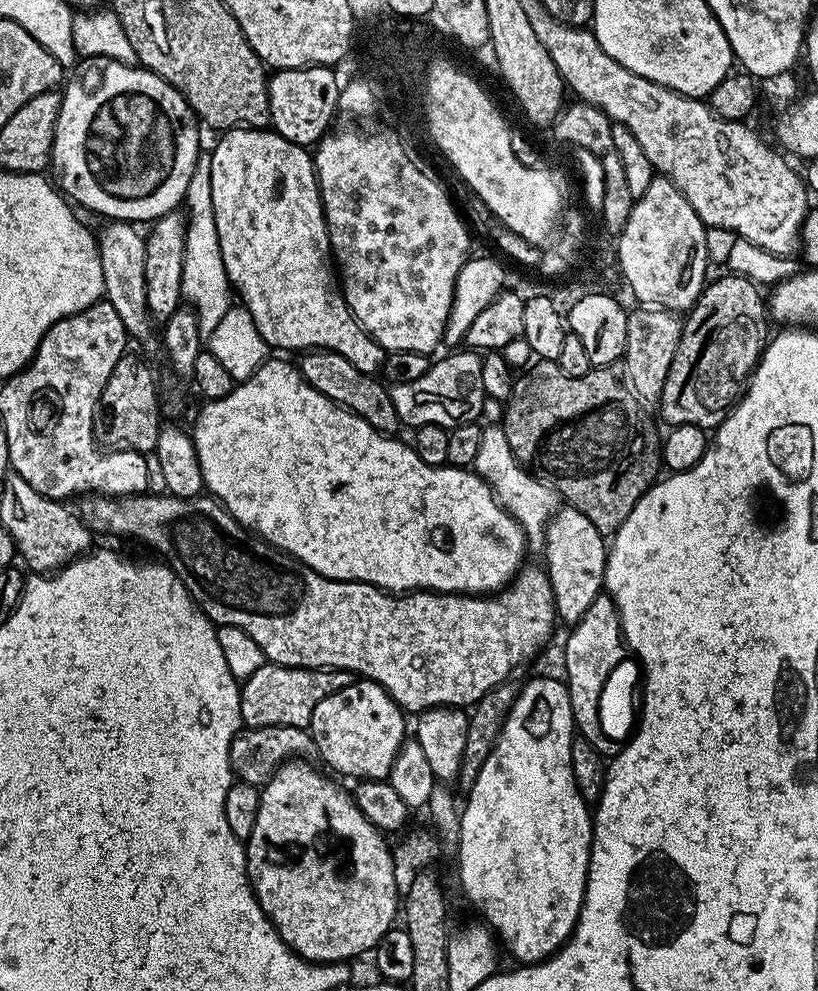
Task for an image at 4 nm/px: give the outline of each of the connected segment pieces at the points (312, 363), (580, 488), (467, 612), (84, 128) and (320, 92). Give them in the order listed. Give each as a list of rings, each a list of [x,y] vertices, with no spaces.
[[[308,350],[301,356],[304,357],[298,360],[300,373],[306,382],[310,382],[310,386],[314,386],[314,390],[318,390],[323,396],[339,404],[341,408],[353,412],[355,416],[361,416],[374,430],[385,434],[396,434],[399,433],[398,430],[401,431],[402,425],[398,418],[398,410],[394,410],[392,393],[376,381],[375,375],[358,370],[358,366],[346,362],[342,354]]]
[[[537,359],[515,377],[512,393],[503,405],[502,421],[504,437],[506,442],[510,442],[516,461],[532,475],[551,484],[557,497],[564,499],[565,496],[571,507],[586,514],[596,529],[605,534],[615,534],[620,529],[630,510],[634,510],[645,492],[657,483],[662,472],[662,452],[658,447],[658,436],[656,440],[656,428],[644,417],[645,409],[638,403],[629,385],[622,380],[620,384],[612,371],[611,367],[593,366],[589,372],[582,374],[582,378],[570,378],[562,374],[555,360]]]
[[[84,494],[79,497],[78,503],[80,503],[80,508],[78,507],[78,515],[89,528],[92,529],[93,533],[100,534],[100,532],[113,532],[116,536],[133,536],[136,540],[141,540],[144,544],[149,544],[154,551],[157,552],[157,557],[163,558],[168,567],[175,572],[176,577],[179,578],[181,582],[186,586],[186,590],[190,595],[192,595],[193,600],[196,601],[197,606],[203,610],[208,619],[212,621],[213,624],[217,626],[234,626],[238,630],[246,630],[246,634],[250,634],[250,638],[254,638],[254,642],[258,642],[258,646],[262,650],[265,661],[281,664],[287,668],[322,668],[325,670],[339,670],[342,672],[350,672],[355,674],[357,677],[363,678],[365,680],[372,680],[378,686],[382,686],[390,694],[390,698],[394,698],[396,705],[404,709],[405,713],[408,714],[419,714],[424,712],[428,708],[443,708],[445,706],[450,708],[464,708],[465,706],[474,706],[487,694],[487,692],[492,692],[496,688],[500,687],[501,684],[505,683],[509,679],[508,675],[515,670],[519,664],[524,664],[527,660],[532,660],[540,652],[540,647],[547,642],[552,636],[552,631],[555,630],[556,624],[558,625],[558,617],[556,615],[556,603],[554,602],[554,590],[550,586],[548,581],[547,571],[543,567],[540,568],[528,568],[529,566],[521,567],[520,571],[516,573],[516,577],[512,579],[512,583],[508,585],[507,588],[500,589],[499,592],[495,594],[457,594],[455,592],[430,592],[427,590],[413,590],[407,594],[393,594],[383,588],[375,588],[373,584],[357,584],[355,580],[331,580],[326,578],[322,574],[318,574],[310,566],[306,566],[302,561],[295,560],[294,557],[289,556],[288,553],[280,551],[279,548],[273,548],[271,544],[267,544],[265,540],[260,539],[259,536],[251,533],[248,529],[243,528],[238,521],[236,521],[230,513],[226,511],[224,507],[220,505],[219,500],[213,498],[208,494],[201,494],[195,496],[194,498],[178,498],[177,496],[169,496],[167,494],[159,494],[160,496],[132,496],[136,494],[124,494],[128,496],[108,496],[112,494]]]
[[[89,56],[81,59],[75,65],[71,73],[72,81],[68,85],[65,83],[62,88],[60,98],[60,113],[56,123],[56,133],[54,134],[54,146],[52,147],[51,171],[56,171],[55,179],[58,181],[58,188],[69,201],[75,202],[81,208],[87,208],[89,213],[100,216],[108,216],[109,221],[122,220],[125,222],[155,222],[167,212],[175,212],[185,203],[188,195],[188,187],[194,179],[200,160],[200,132],[196,113],[186,102],[186,98],[170,82],[166,82],[158,74],[154,74],[148,68],[141,68],[121,61],[112,60],[109,57]]]
[[[313,64],[310,68],[281,68],[269,75],[270,124],[279,136],[295,144],[312,146],[333,127],[332,115],[337,115],[342,87],[336,71],[332,66]]]

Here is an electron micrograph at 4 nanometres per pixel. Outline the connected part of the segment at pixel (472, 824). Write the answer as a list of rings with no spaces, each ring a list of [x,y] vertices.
[[[548,676],[530,681],[524,689],[519,689],[492,753],[466,797],[468,805],[465,808],[463,805],[459,813],[460,888],[465,898],[485,916],[487,927],[502,944],[504,939],[505,946],[521,965],[538,964],[555,954],[576,929],[584,905],[594,816],[574,782],[574,770],[570,766],[573,739],[574,721],[567,683]]]

